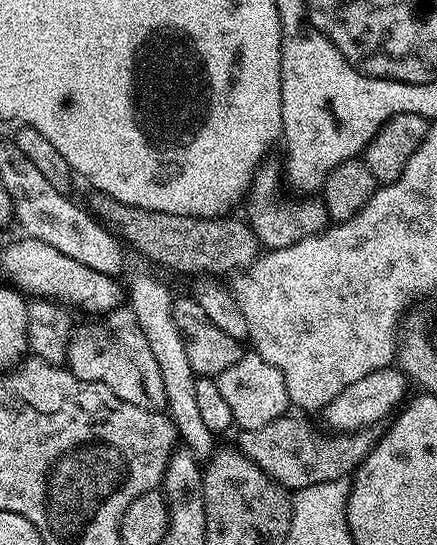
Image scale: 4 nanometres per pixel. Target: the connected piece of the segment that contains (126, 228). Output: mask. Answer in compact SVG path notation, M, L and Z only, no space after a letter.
M103 194L93 197L90 208L101 224L111 229L125 245L137 248L156 264L165 264L172 272L204 272L200 274L224 278L249 268L261 255L260 240L251 224L243 219L179 216L123 204Z

